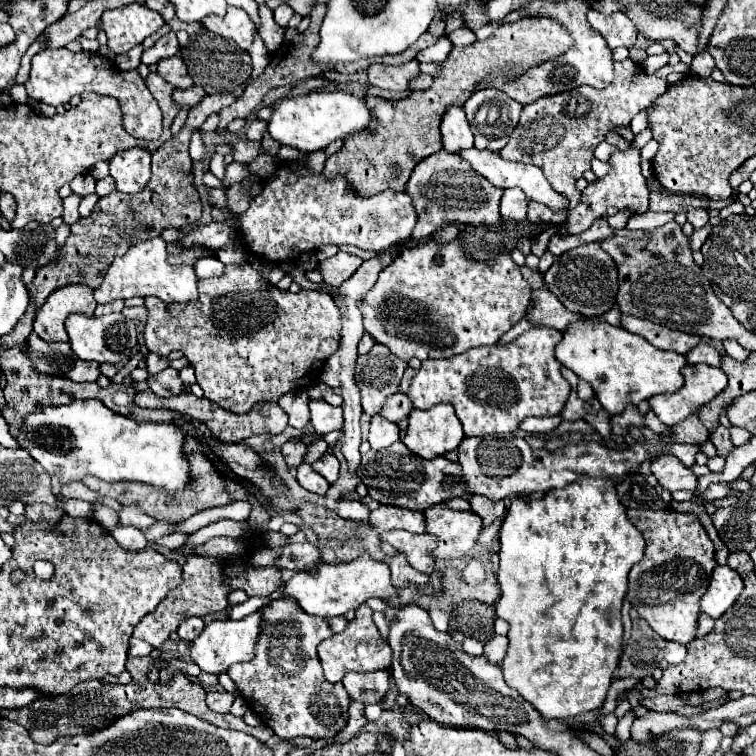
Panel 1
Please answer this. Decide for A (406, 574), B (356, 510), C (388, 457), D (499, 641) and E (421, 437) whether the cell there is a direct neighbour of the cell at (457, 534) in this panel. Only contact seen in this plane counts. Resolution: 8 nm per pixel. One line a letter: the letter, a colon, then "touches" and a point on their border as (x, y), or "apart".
A: apart
B: apart
C: touches (434, 504)
D: apart
E: apart

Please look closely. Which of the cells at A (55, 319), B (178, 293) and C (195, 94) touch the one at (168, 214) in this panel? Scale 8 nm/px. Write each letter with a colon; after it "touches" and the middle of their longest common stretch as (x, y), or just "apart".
A: touches (64, 286)
B: touches (122, 254)
C: touches (198, 102)

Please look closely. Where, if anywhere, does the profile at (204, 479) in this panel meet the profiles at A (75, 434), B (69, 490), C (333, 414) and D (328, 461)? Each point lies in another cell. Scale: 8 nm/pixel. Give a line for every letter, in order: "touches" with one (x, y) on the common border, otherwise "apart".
A: touches (138, 483)
B: touches (89, 487)
C: apart
D: apart

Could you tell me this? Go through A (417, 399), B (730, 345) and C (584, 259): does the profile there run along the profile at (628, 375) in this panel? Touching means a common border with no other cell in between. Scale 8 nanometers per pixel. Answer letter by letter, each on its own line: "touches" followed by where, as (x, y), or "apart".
A: touches (555, 347)
B: apart
C: touches (590, 317)

